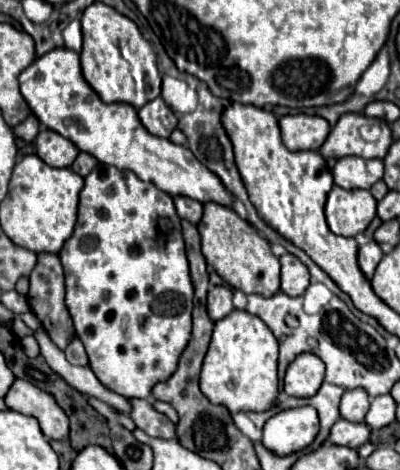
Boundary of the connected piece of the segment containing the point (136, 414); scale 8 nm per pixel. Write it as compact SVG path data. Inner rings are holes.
M131 400L133 410L131 410L131 420L135 422L137 428L147 432L149 436L155 438L175 438L175 424L161 412L157 412L149 400Z

